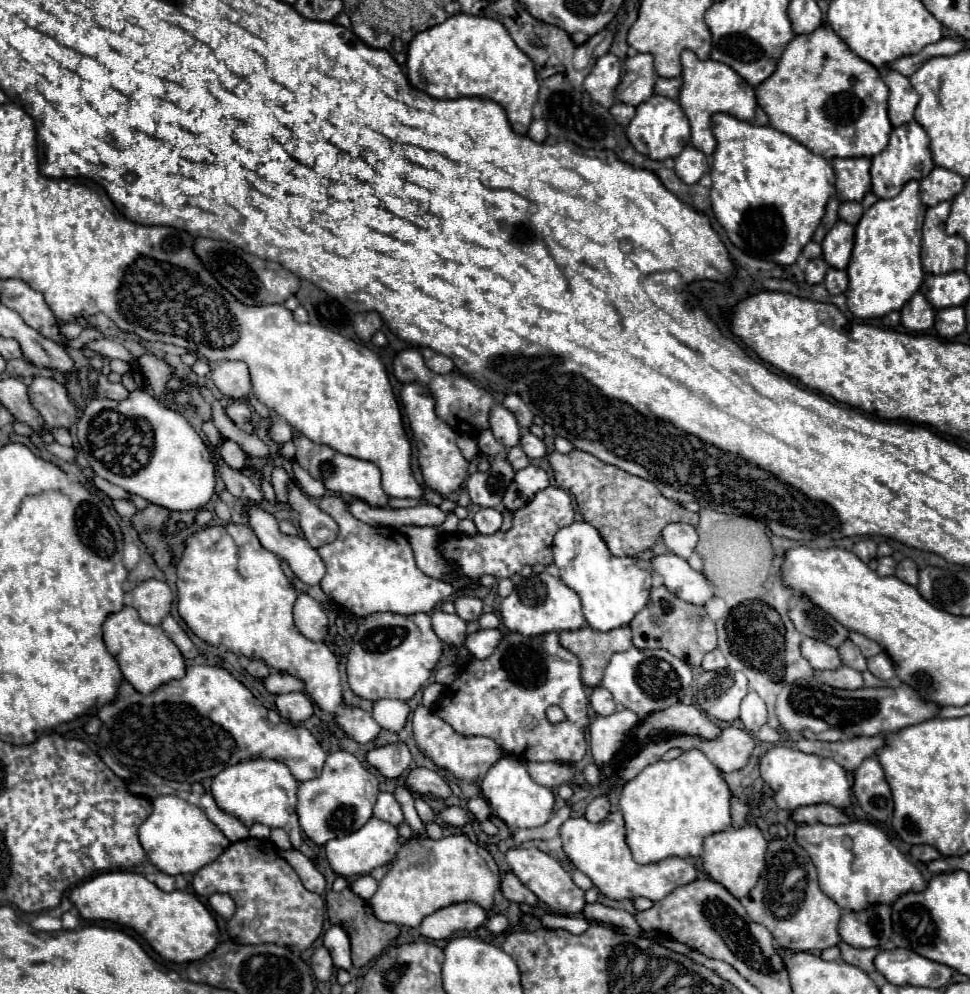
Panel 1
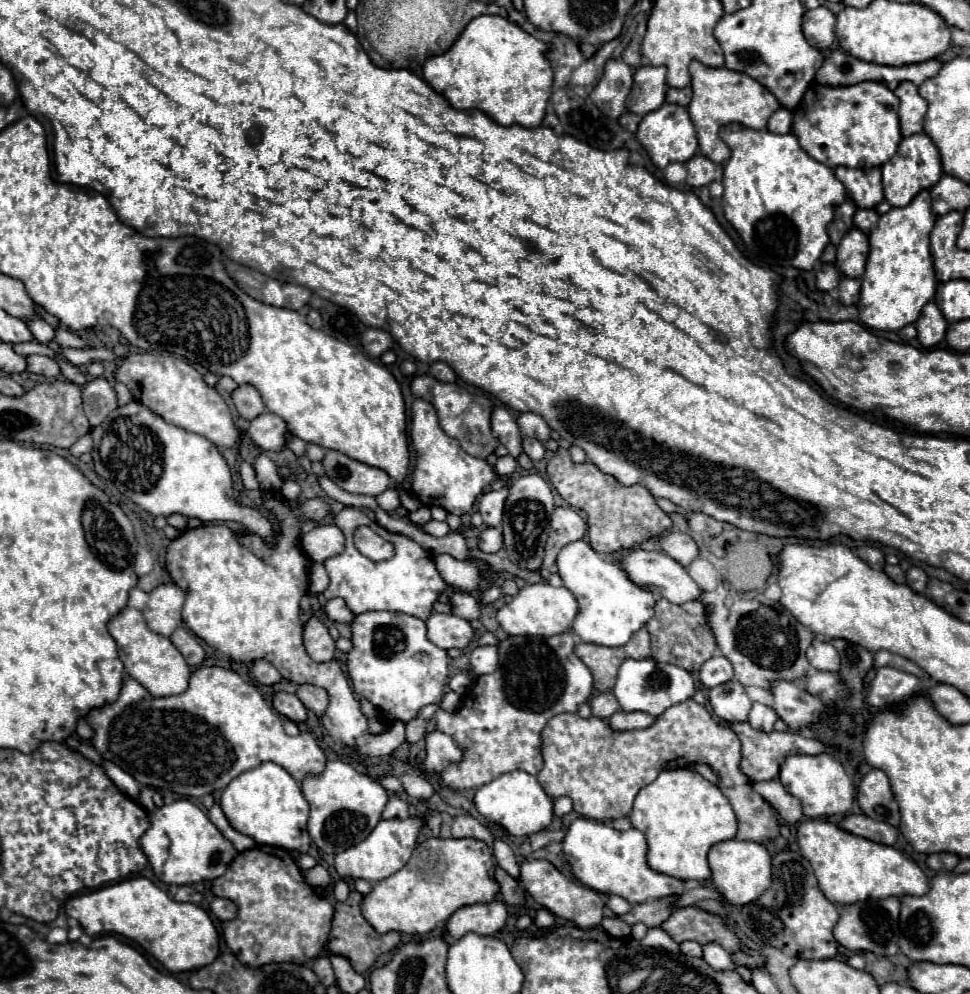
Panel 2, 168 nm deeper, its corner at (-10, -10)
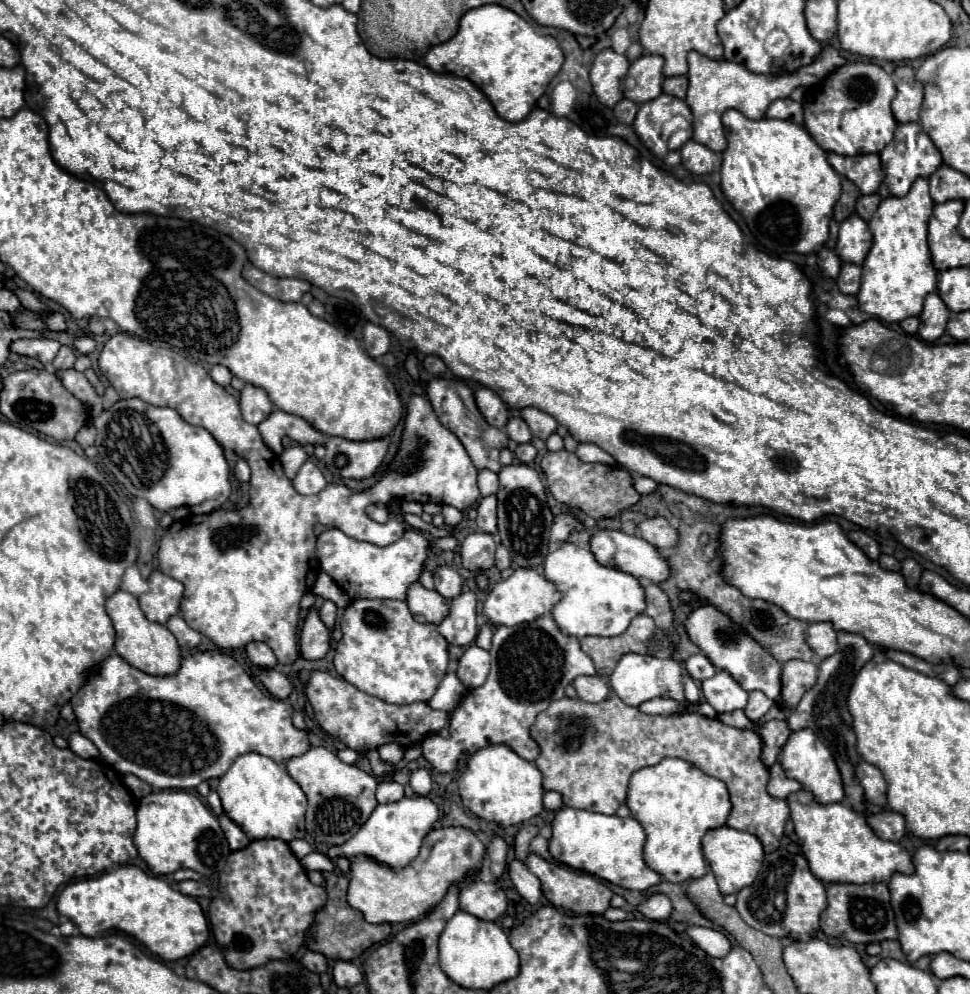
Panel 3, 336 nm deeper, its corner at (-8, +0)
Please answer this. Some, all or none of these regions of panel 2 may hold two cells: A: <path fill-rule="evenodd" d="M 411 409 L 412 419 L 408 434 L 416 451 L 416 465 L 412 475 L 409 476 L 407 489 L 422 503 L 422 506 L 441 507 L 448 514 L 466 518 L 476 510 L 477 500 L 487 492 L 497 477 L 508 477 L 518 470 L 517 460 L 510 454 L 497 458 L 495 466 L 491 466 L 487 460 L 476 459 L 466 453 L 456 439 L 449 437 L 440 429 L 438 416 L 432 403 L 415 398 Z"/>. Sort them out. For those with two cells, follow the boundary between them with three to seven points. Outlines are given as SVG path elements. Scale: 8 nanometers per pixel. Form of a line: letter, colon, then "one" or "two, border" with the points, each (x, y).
A: one

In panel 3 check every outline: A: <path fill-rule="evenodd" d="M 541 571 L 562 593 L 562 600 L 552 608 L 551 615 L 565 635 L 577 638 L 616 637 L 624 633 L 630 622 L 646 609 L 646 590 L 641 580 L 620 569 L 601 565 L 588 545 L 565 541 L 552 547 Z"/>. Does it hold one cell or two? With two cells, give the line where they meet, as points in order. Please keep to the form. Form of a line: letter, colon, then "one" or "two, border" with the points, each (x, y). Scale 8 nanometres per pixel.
A: one

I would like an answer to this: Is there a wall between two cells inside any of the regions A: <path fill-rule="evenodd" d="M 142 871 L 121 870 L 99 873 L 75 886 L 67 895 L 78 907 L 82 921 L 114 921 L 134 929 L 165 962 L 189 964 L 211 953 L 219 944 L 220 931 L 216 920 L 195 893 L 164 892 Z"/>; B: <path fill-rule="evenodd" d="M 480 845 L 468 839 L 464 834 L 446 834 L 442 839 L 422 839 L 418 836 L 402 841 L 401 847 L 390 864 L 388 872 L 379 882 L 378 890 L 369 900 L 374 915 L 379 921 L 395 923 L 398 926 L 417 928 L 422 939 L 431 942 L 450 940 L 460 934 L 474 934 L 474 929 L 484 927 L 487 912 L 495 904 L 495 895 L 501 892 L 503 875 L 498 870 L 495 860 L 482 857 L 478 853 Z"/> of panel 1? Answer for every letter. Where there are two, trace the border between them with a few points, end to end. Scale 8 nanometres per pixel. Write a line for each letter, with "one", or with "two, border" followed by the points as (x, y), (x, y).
A: one
B: two, border (486, 912), (475, 902), (458, 902), (428, 914), (417, 928)

